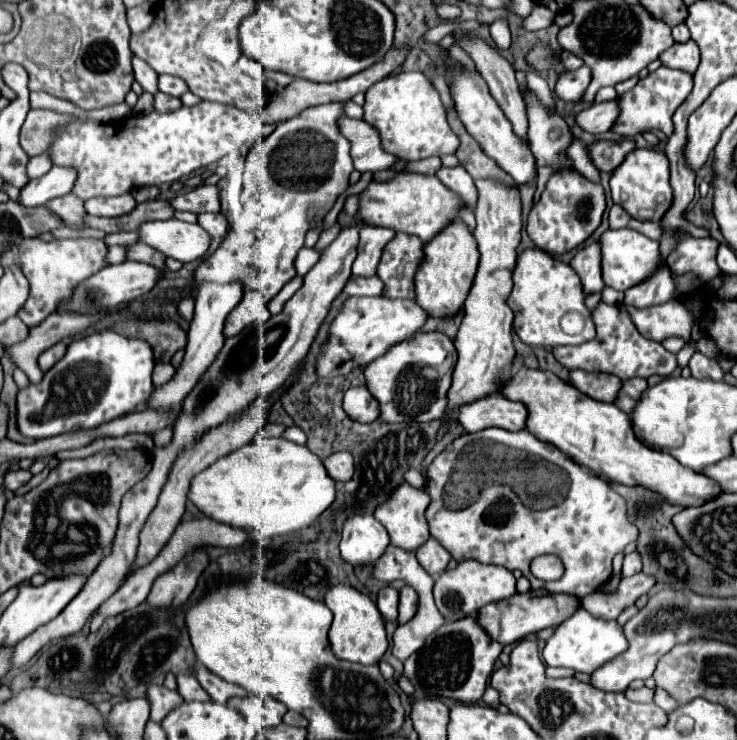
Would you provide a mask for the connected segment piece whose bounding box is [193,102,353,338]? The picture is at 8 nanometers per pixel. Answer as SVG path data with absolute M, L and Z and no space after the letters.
M325 104L325 106L313 106L303 110L299 116L279 122L275 132L271 136L261 138L249 152L245 162L245 188L251 190L251 196L243 202L243 212L239 216L239 222L233 222L229 234L221 242L221 246L211 254L199 268L195 270L195 282L201 280L215 280L215 282L233 282L239 280L245 288L243 300L229 312L229 318L225 320L225 338L235 336L243 330L247 324L255 322L267 322L269 310L267 304L273 296L279 294L279 290L295 278L293 260L297 252L303 248L305 234L309 230L309 214L325 214L337 200L339 194L343 194L349 186L349 174L353 172L351 162L351 142L341 134L341 128L337 126L337 118L345 114L343 104Z

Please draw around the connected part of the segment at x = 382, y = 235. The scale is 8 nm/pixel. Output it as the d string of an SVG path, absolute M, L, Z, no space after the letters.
M365 226L361 230L361 242L357 250L357 258L353 262L353 276L373 276L381 258L385 244L393 238L395 230L381 226Z

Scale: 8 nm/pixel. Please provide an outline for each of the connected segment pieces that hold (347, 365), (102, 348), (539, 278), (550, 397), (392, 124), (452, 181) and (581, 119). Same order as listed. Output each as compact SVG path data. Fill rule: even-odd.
M351 296L337 310L335 320L329 326L329 336L321 346L321 356L315 362L317 374L323 378L347 376L355 368L363 368L375 358L383 356L397 342L413 336L427 320L425 310L415 300L389 300Z
M105 330L73 340L67 346L65 356L51 370L45 372L39 384L29 384L27 388L21 388L17 392L17 428L23 436L39 440L57 434L69 434L75 430L91 430L113 418L141 410L145 408L153 392L153 384L151 384L153 366L155 366L153 348L143 338L125 338L123 334Z
M527 248L517 256L517 264L513 270L513 290L507 298L509 308L515 314L513 328L517 336L529 346L561 346L561 344L581 344L595 338L595 326L591 322L591 312L583 304L585 294L581 288L581 280L577 272L553 258L551 254L539 248ZM567 312L579 312L585 318L585 328L577 336L569 336L561 330L559 322Z
M521 368L503 386L501 394L509 400L519 400L527 406L527 430L539 440L551 442L563 454L571 456L577 464L589 468L601 478L621 482L625 486L645 486L665 498L673 506L699 506L709 498L717 498L721 486L711 482L709 476L681 466L671 454L653 450L637 440L633 420L615 404L605 404L581 394L573 384L563 382L553 372Z
M421 72L389 74L381 82L373 84L365 94L363 110L363 120L379 130L383 148L399 158L421 160L427 156L455 154L459 146L459 138L447 124L445 106L439 98L439 92Z
M441 166L435 174L447 188L451 188L453 192L459 192L465 202L469 202L469 206L475 206L475 200L477 200L477 190L475 190L475 184L473 184L473 178L469 176L469 172L461 166L455 166L455 168L445 168Z
M613 100L613 102L593 104L593 106L585 108L585 110L581 110L575 120L589 134L603 134L613 126L617 114L619 114L617 112L617 102Z

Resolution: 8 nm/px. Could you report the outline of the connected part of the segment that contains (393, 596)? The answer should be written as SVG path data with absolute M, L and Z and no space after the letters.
M385 586L385 588L379 590L377 608L379 608L383 620L389 620L389 622L397 620L397 598L399 598L397 596L397 590L393 590L389 586Z

